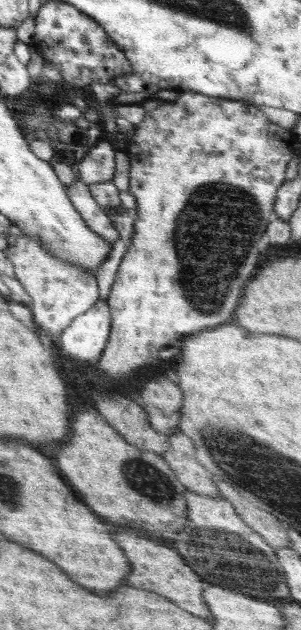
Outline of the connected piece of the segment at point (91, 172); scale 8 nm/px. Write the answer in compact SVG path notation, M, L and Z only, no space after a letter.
M95 135L92 146L87 149L83 160L74 165L77 177L83 183L95 185L103 181L112 181L115 175L114 144Z

